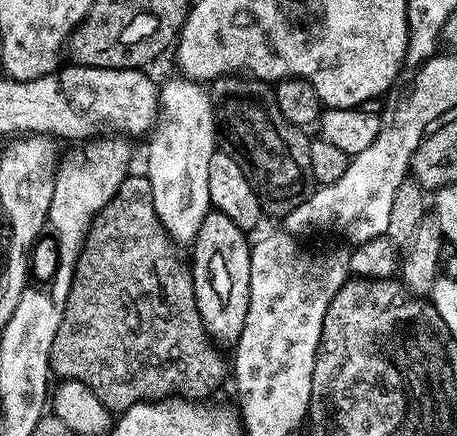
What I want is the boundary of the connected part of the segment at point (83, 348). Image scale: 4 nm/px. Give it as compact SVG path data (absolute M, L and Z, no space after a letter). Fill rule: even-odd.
M129 174L122 182L122 186L118 186L114 198L110 198L108 205L92 219L92 225L88 231L88 241L84 243L84 249L76 263L76 276L72 279L70 294L62 314L62 326L58 326L58 334L54 334L54 342L50 350L51 375L60 380L77 380L90 386L90 390L94 390L94 394L98 394L98 398L102 398L106 407L112 409L116 414L125 412L135 404L147 404L153 400L169 398L187 398L197 401L199 398L208 398L211 392L218 391L223 386L224 379L229 379L230 364L227 359L224 361L224 356L220 353L223 351L206 330L206 326L202 322L202 314L198 314L198 306L194 298L192 270L186 263L185 257L184 260L180 257L179 250L181 251L177 241L173 240L169 232L164 229L154 210L152 187L147 175Z

